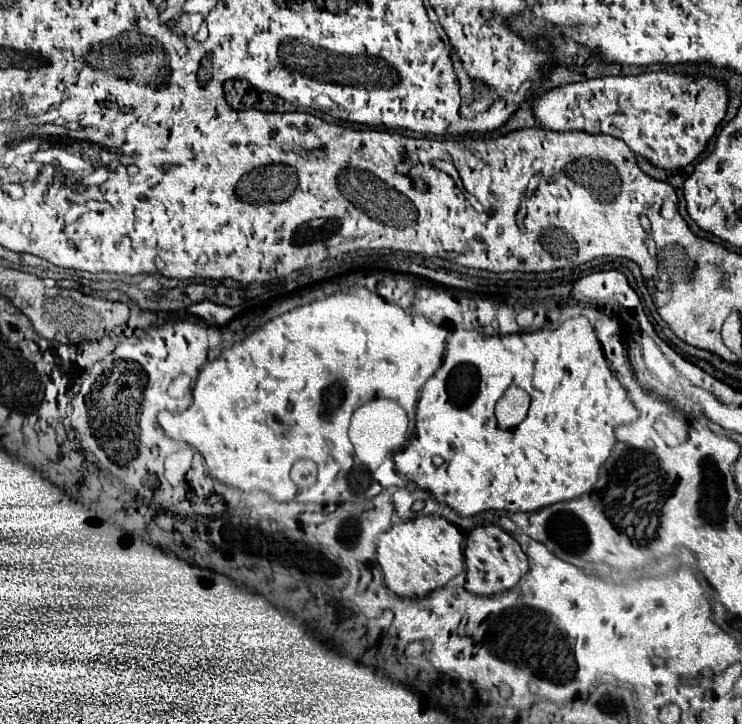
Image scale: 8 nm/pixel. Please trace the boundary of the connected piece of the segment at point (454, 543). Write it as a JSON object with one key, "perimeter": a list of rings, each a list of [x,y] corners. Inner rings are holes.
{"perimeter":[[[416,517],[392,525],[378,541],[378,563],[384,573],[386,587],[406,599],[426,597],[434,589],[446,585],[450,579],[464,571],[462,533],[444,517]]]}

